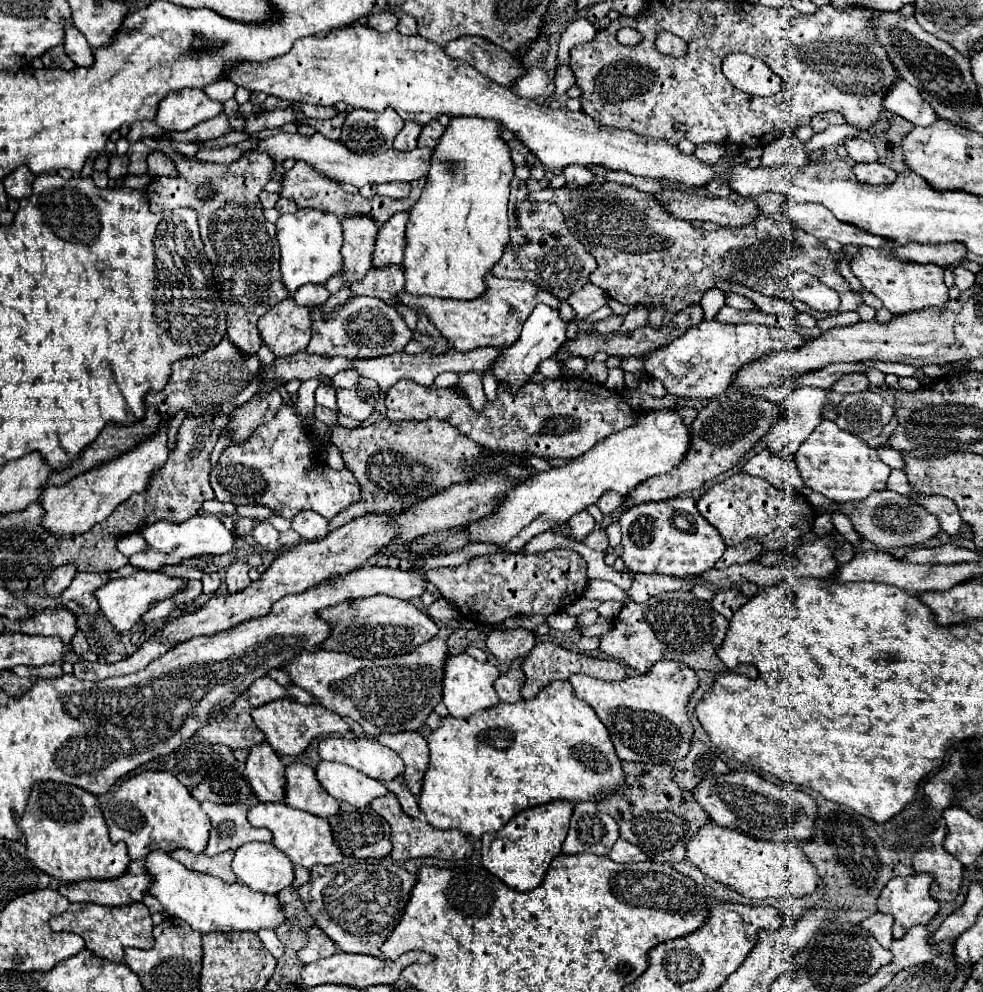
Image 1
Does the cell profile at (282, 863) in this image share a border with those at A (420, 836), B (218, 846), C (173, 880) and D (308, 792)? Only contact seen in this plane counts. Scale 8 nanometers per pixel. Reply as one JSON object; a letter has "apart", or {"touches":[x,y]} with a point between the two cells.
{"A":"apart","B":{"touches":[252,841]},"C":{"touches":[255,890]},"D":"apart"}

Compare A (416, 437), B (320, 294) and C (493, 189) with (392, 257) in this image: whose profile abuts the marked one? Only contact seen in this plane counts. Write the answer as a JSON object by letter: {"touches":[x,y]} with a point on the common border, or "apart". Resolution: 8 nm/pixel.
{"A":"apart","B":"apart","C":{"touches":[405,237]}}

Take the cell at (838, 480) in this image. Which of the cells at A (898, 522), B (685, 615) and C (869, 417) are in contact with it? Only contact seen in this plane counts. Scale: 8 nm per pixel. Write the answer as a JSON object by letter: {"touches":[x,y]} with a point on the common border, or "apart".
{"A":{"touches":[841,502]},"B":"apart","C":{"touches":[850,432]}}

